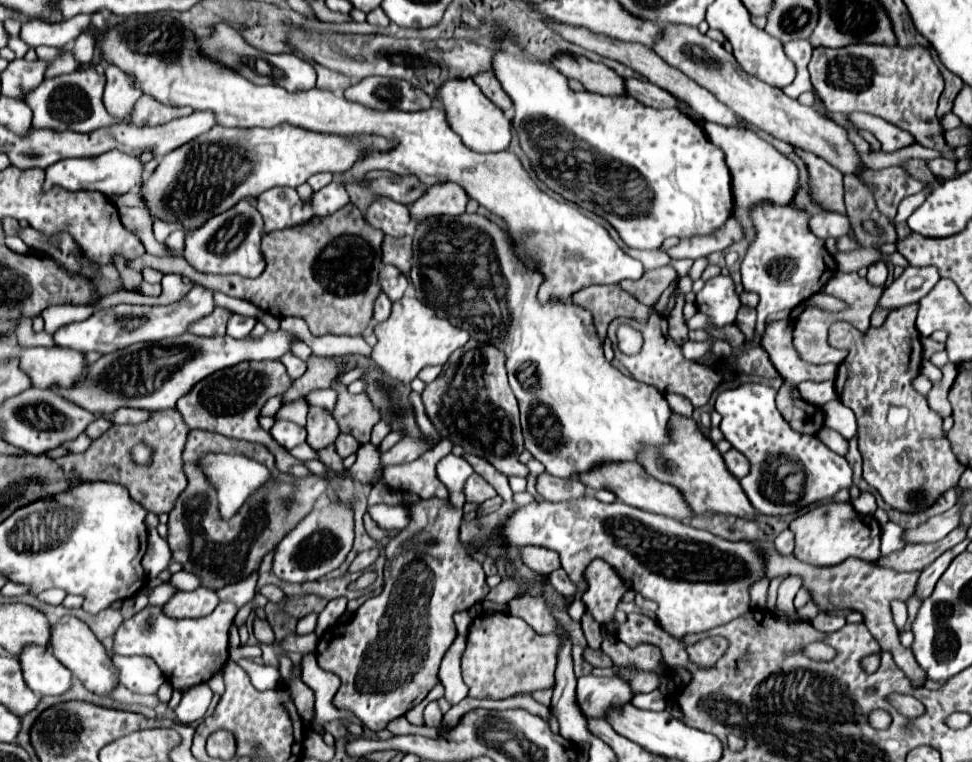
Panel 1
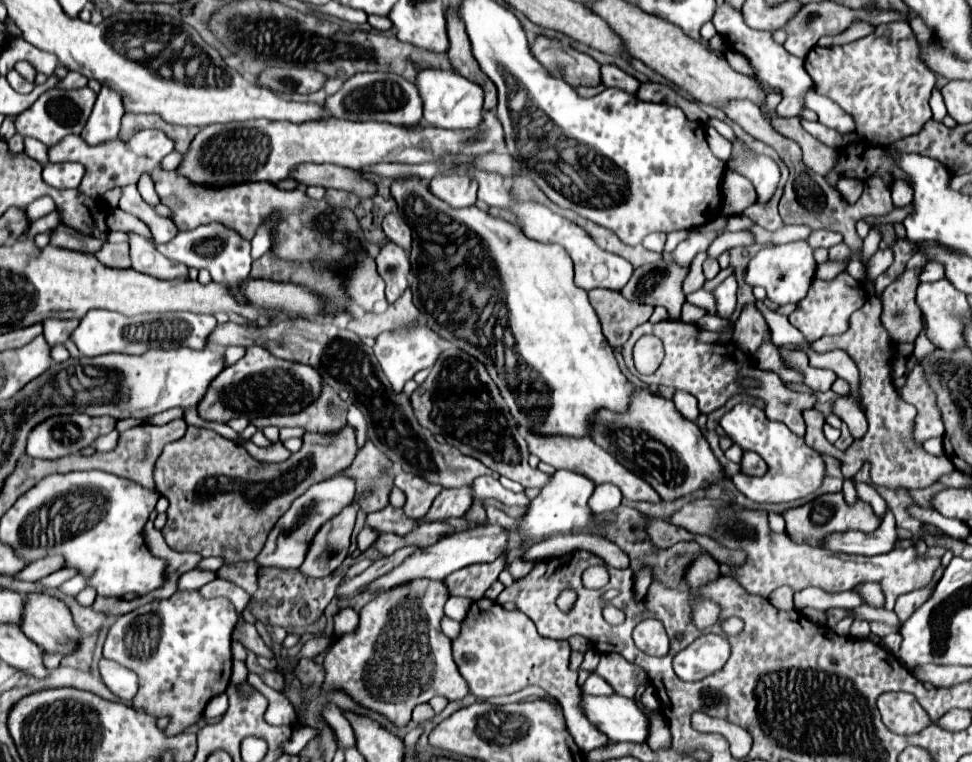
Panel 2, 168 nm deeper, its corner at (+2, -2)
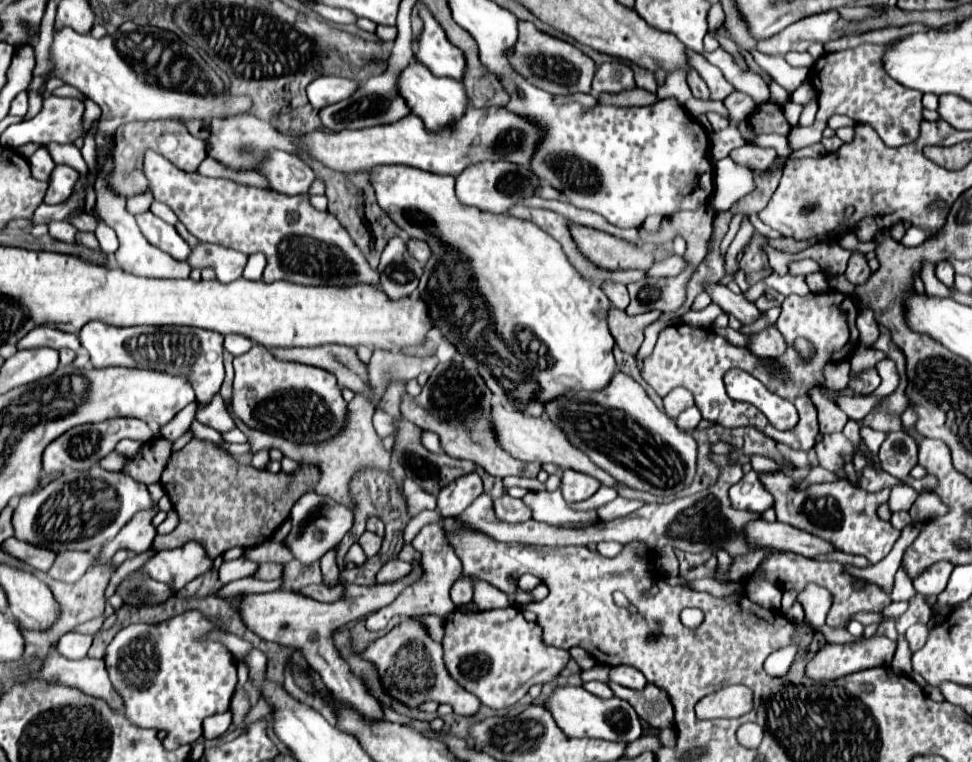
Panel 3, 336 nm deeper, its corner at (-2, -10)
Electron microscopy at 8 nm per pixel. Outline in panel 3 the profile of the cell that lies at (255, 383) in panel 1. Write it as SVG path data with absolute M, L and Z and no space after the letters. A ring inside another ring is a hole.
M255 344L249 352L235 356L233 366L235 382L231 396L231 412L249 428L267 430L269 434L279 434L283 438L291 438L293 442L319 442L319 438L329 438L331 434L335 434L335 430L339 430L339 426L343 426L343 410L347 408L347 404L341 398L341 390L335 382L335 376L327 374L327 370L295 362L279 362L271 358L271 352L259 344Z

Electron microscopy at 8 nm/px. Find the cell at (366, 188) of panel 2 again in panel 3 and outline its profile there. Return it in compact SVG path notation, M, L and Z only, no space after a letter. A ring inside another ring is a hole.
M283 152L271 154L267 170L263 170L261 174L267 176L271 188L281 194L309 194L309 188L317 178L301 158L291 158L291 154Z

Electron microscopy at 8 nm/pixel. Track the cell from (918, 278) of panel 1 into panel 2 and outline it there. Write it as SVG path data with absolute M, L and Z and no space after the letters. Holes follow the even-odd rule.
M929 262L925 268L923 268L923 274L921 274L921 282L935 282L935 280L941 280L945 274L943 274L943 266L939 266L939 262Z

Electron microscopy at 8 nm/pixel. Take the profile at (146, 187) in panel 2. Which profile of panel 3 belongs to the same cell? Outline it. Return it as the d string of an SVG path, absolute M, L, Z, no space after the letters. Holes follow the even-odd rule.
M153 200L153 204L151 204L151 212L153 212L155 216L163 218L163 220L169 222L169 224L175 224L175 222L177 222L177 216L173 214L173 210L171 210L167 204L161 204L161 202L157 202L157 200Z

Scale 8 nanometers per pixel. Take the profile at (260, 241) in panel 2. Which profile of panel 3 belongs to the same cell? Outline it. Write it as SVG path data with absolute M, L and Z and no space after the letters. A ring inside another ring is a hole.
M257 252L257 254L251 254L251 256L249 256L249 262L247 262L247 266L245 266L243 276L245 276L247 280L261 280L265 266L267 266L267 260L265 260L263 254L259 254L259 252Z

